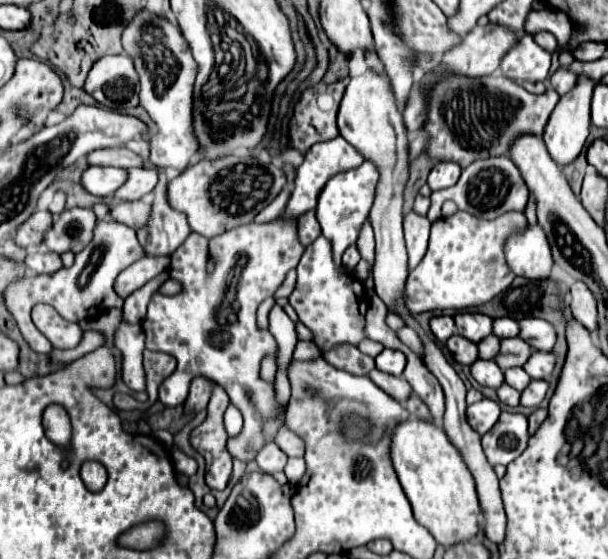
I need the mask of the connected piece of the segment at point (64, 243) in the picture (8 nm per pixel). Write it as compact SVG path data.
M69 208L63 210L61 216L53 222L53 226L47 230L43 244L61 254L65 250L81 252L93 238L95 228L95 214L87 208Z

